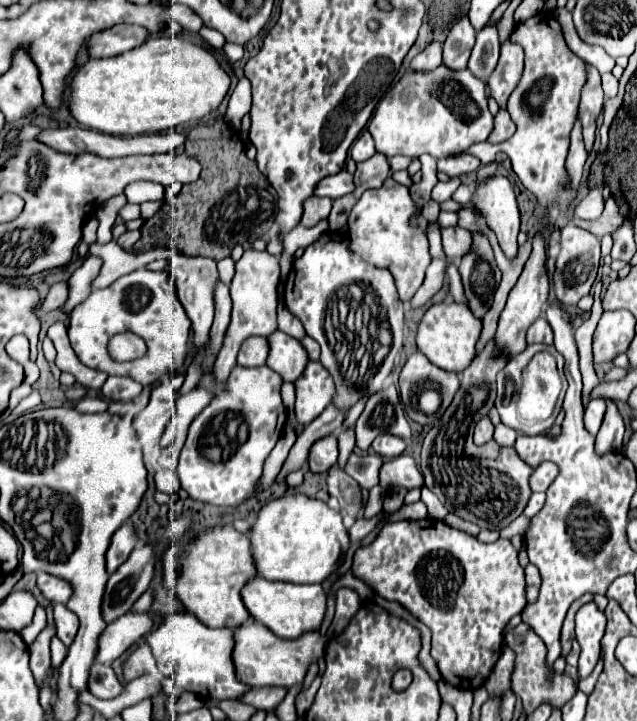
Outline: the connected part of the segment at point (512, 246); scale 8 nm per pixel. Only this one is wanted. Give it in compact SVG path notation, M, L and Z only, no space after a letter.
M496 175L480 183L468 207L476 207L484 215L488 227L496 233L504 255L508 259L516 259L520 211L518 211L516 195L510 181L502 175Z

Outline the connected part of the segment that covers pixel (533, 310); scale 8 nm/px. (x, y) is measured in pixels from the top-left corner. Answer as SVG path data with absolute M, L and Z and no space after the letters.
M536 233L532 237L532 253L530 253L528 261L524 263L522 275L518 277L516 285L512 287L506 307L500 313L500 321L498 321L496 341L508 355L514 357L516 353L522 353L526 349L526 331L542 315L542 307L548 301L548 285L550 285L550 279L546 273L546 241L544 241L542 233Z

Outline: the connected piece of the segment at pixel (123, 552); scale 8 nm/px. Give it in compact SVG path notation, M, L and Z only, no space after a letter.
M128 519L114 535L106 553L106 569L108 573L114 573L132 553L132 549L136 547L136 527L134 523Z

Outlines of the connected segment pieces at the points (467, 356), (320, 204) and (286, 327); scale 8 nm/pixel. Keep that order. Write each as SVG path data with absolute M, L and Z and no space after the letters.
M436 303L432 305L418 325L418 349L440 369L462 373L476 357L476 343L482 333L482 319L478 319L468 305L462 303Z
M312 197L308 203L304 203L304 215L302 215L302 225L304 227L314 227L318 221L326 219L332 209L332 199L328 197Z
M280 301L278 303L278 329L296 337L296 339L304 339L306 337L306 331L304 331L304 325L300 323L300 319L296 319L286 307L284 303Z

